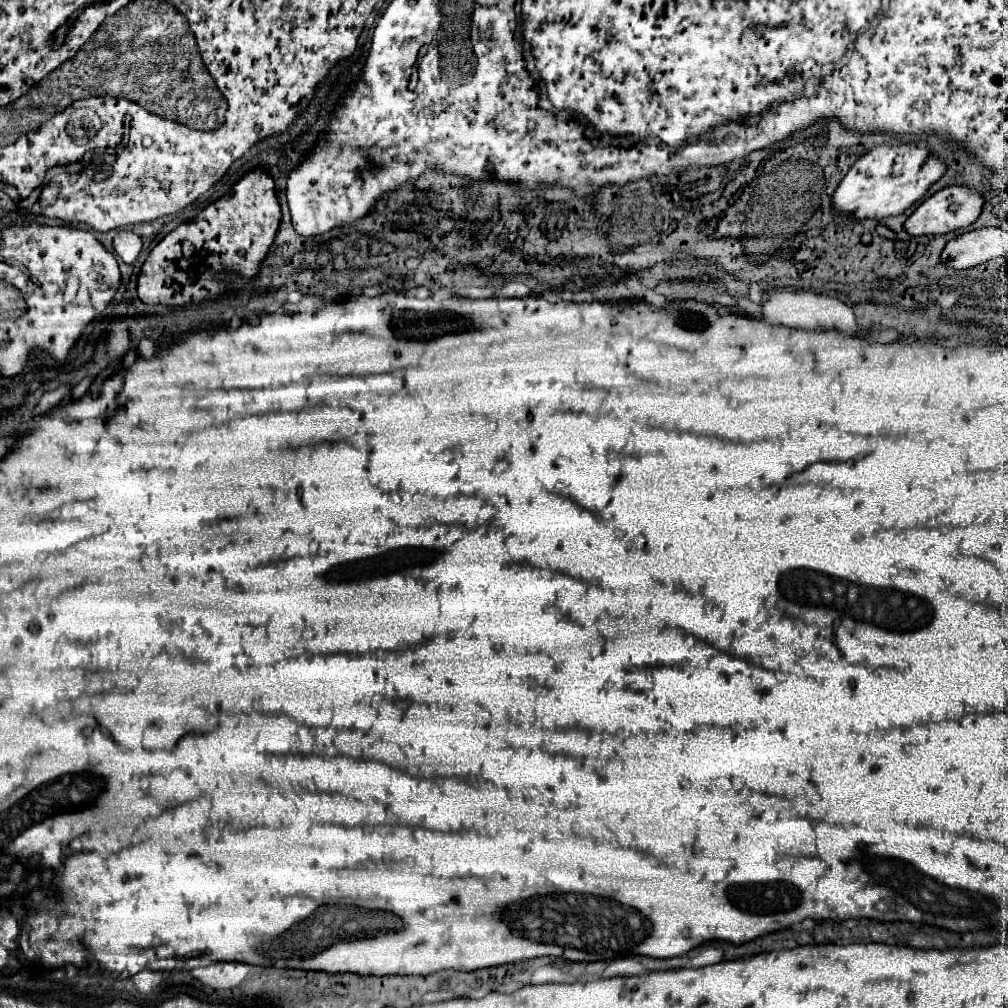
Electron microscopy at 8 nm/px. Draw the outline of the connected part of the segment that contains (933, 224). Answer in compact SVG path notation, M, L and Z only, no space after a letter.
M948 186L948 188L940 190L940 192L936 192L932 198L924 200L914 210L914 214L910 214L910 218L904 222L904 230L912 238L918 238L918 236L942 236L942 234L948 234L948 232L956 232L960 228L970 226L980 216L982 204L984 204L984 198L978 192L974 192L970 188L964 188L964 186Z

